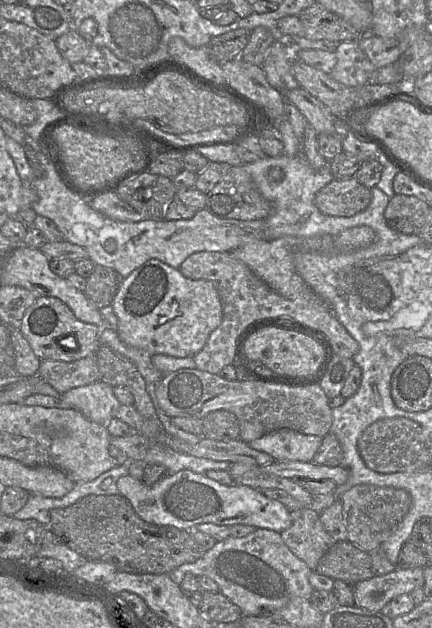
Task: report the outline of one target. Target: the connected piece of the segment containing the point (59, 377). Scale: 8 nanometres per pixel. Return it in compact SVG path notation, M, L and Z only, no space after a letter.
M96 353L73 362L43 359L37 375L61 395L100 380Z

